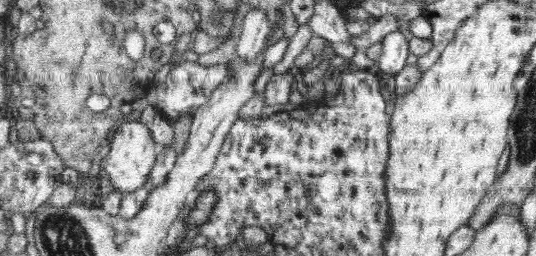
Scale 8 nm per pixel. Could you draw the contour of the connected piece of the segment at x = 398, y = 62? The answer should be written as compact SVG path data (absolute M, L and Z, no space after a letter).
M400 30L389 32L382 40L381 60L378 66L382 77L395 77L406 66L410 50L405 35Z

